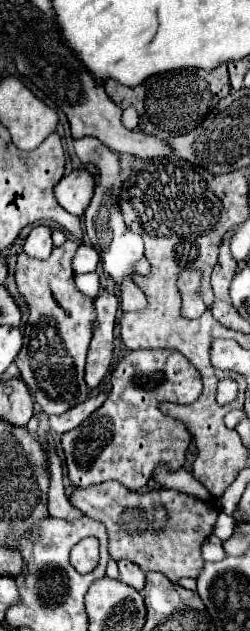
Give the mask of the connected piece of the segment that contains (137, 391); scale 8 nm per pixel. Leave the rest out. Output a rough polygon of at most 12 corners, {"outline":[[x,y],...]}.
{"outline":[[130,350],[104,404],[62,436],[74,486],[148,484],[192,442],[190,404],[176,350]]}

